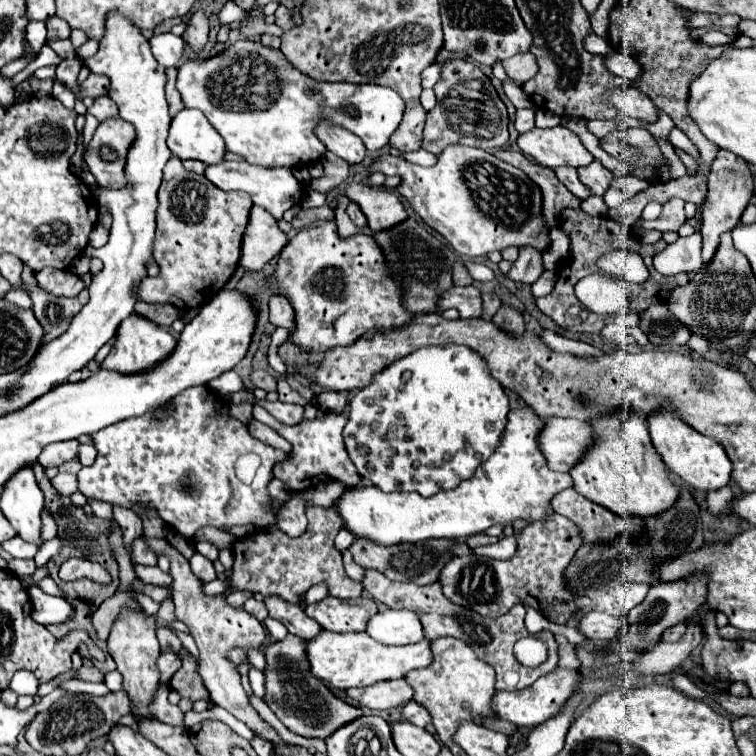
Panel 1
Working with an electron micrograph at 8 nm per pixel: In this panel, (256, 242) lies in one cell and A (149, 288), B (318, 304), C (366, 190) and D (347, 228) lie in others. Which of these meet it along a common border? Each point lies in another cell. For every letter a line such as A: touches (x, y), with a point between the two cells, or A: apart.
A: touches (243, 234)
B: touches (281, 249)
C: apart
D: apart

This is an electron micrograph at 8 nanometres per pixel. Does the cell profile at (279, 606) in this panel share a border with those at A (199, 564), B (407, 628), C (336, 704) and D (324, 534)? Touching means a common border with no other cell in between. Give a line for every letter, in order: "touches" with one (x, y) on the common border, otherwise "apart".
A: apart
B: apart
C: touches (297, 636)
D: touches (283, 599)

